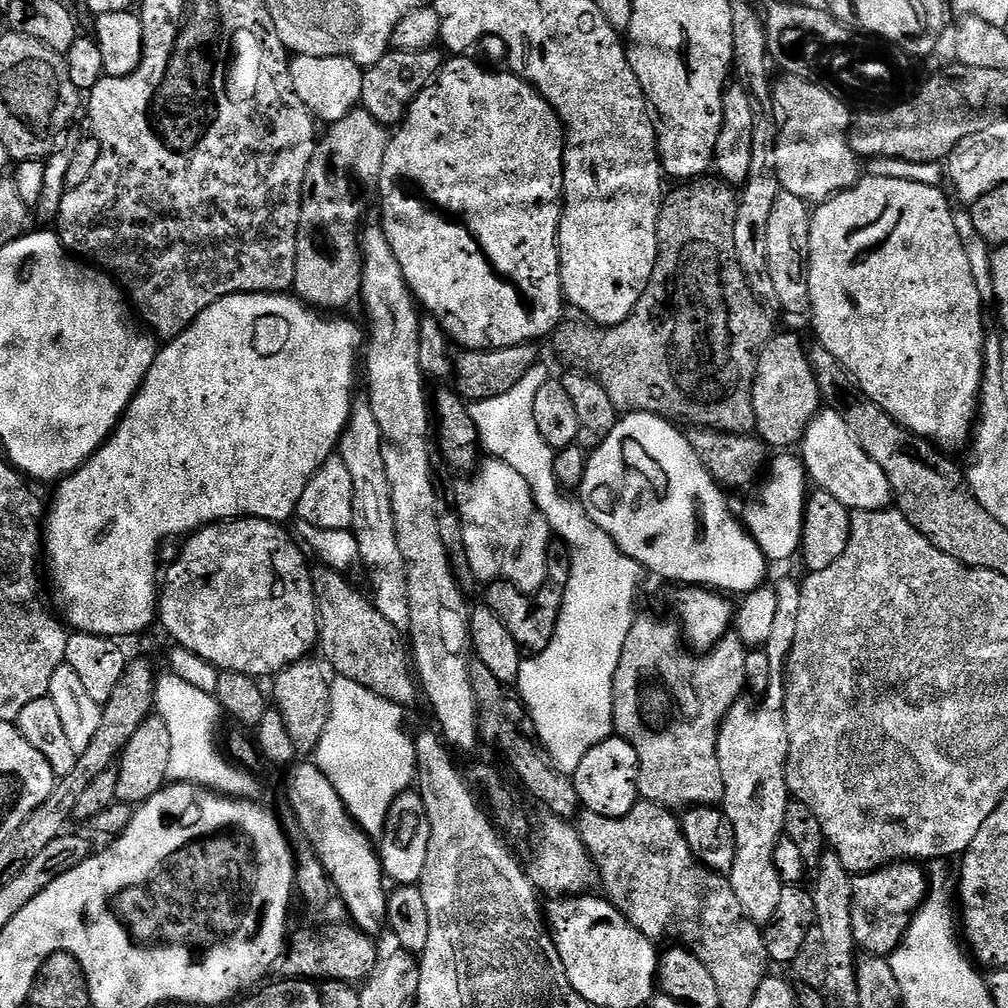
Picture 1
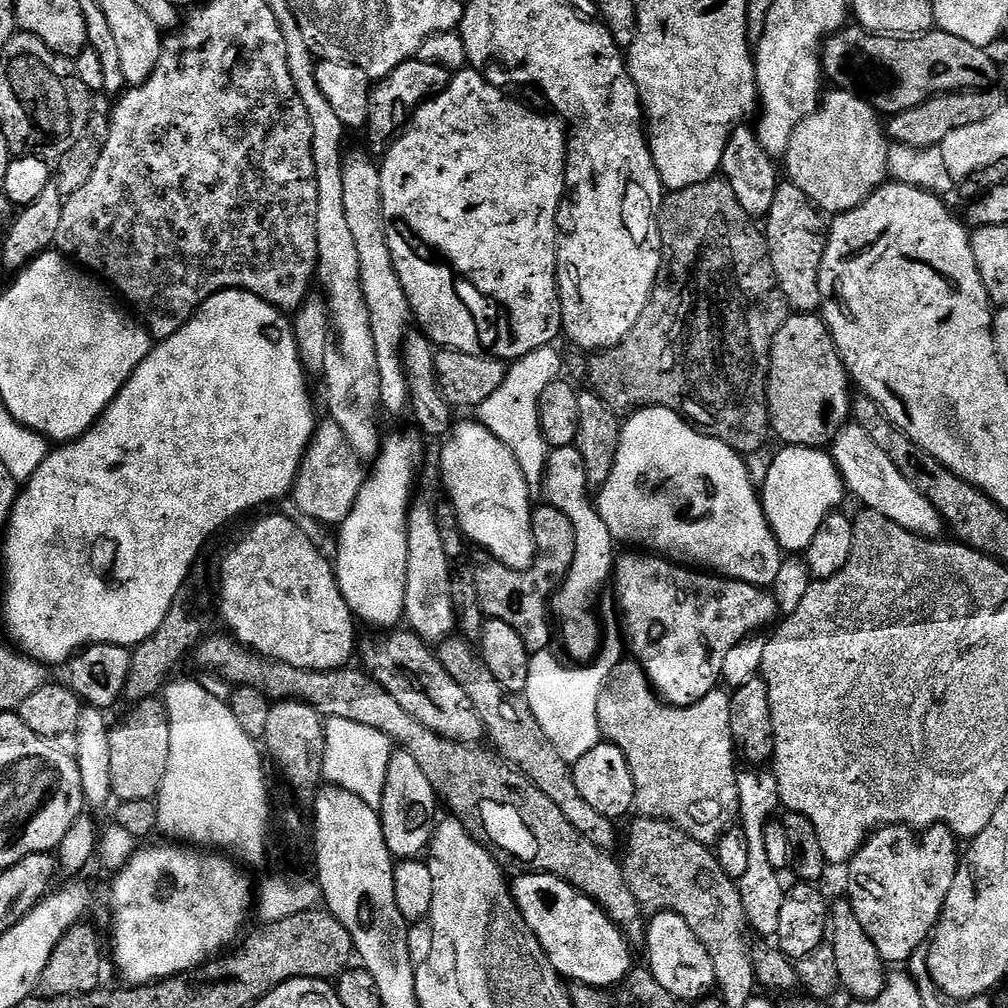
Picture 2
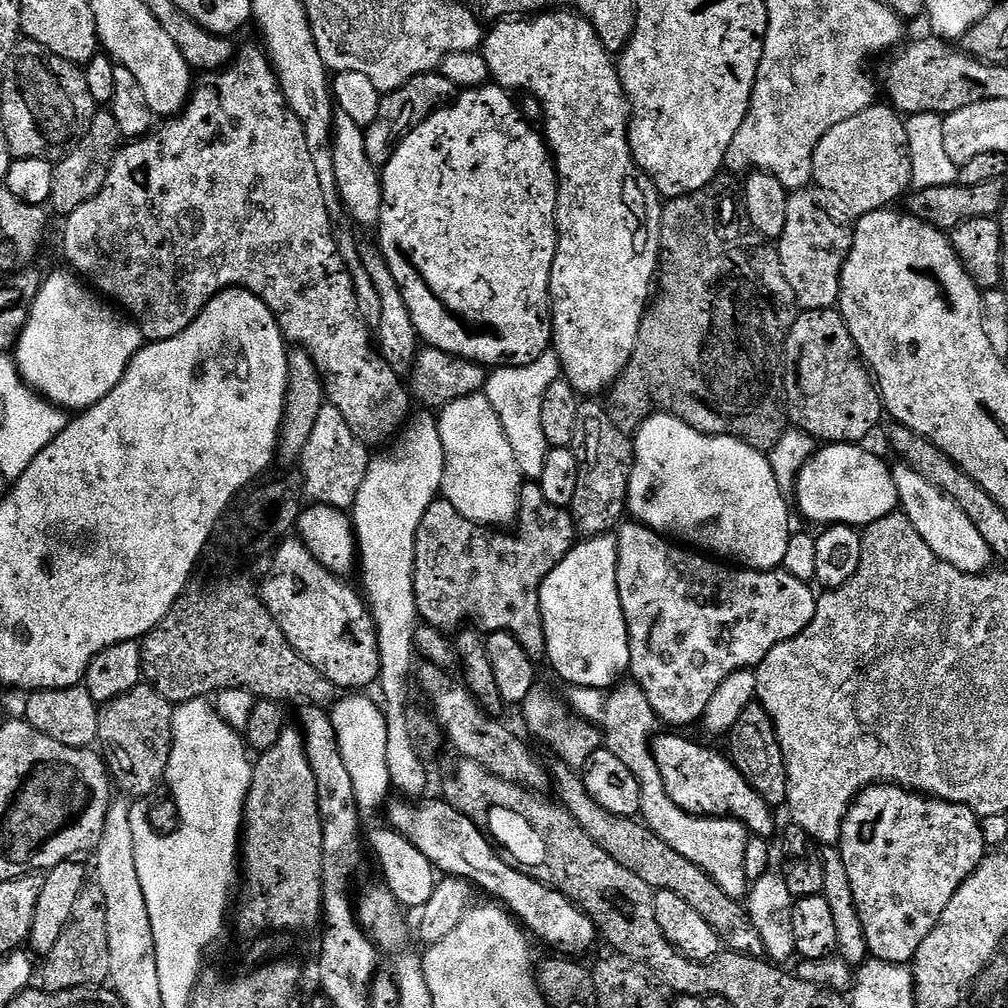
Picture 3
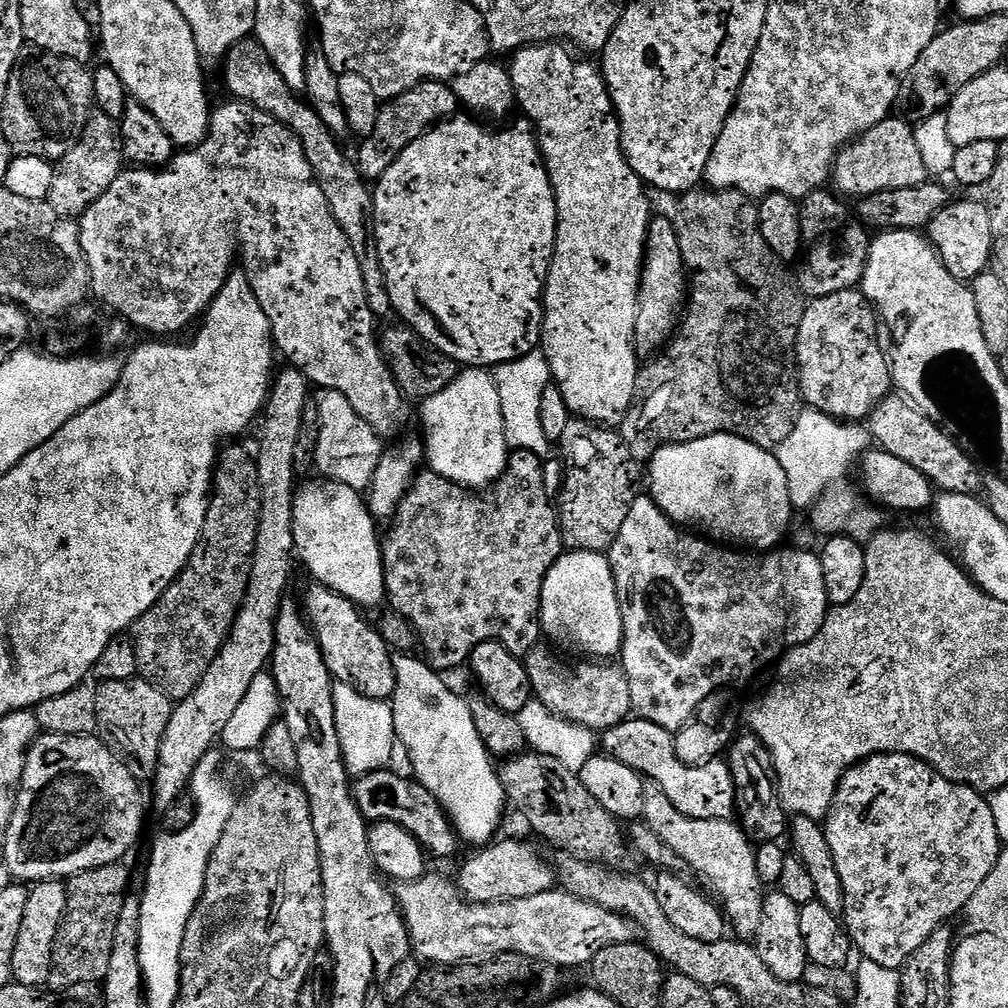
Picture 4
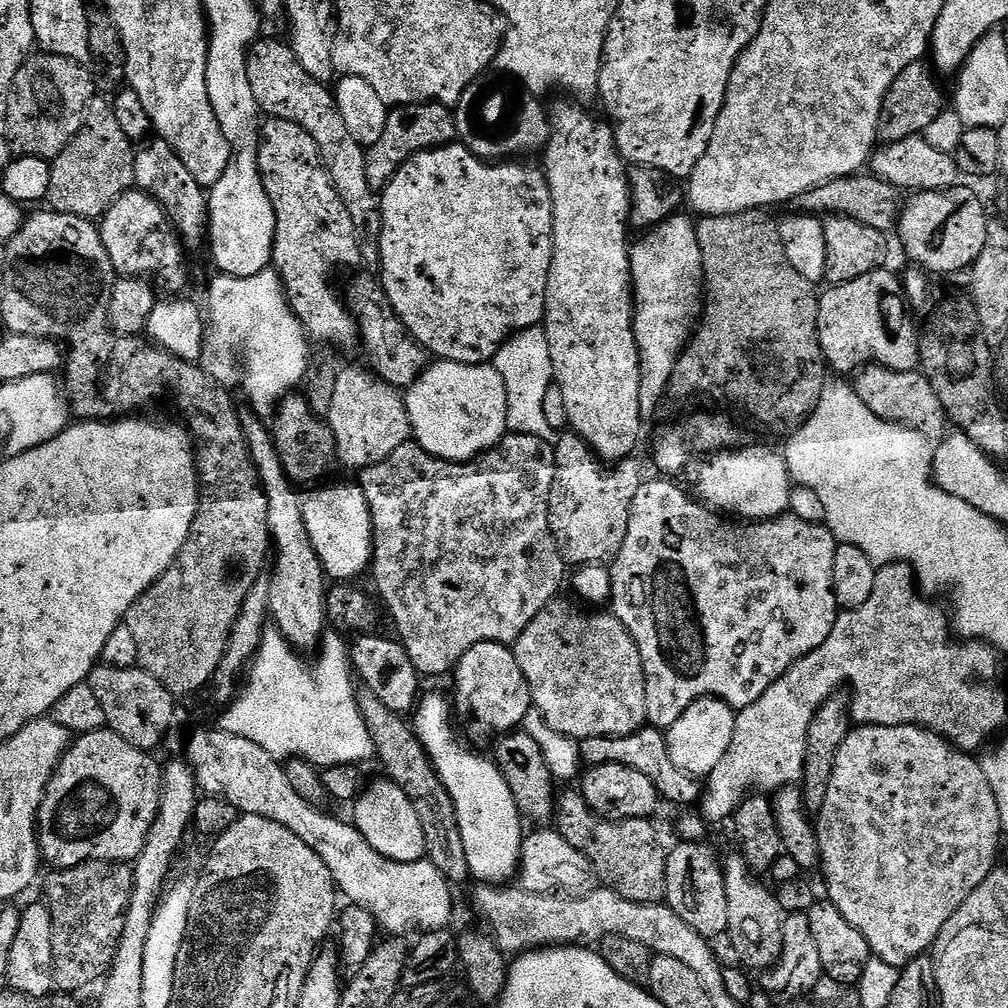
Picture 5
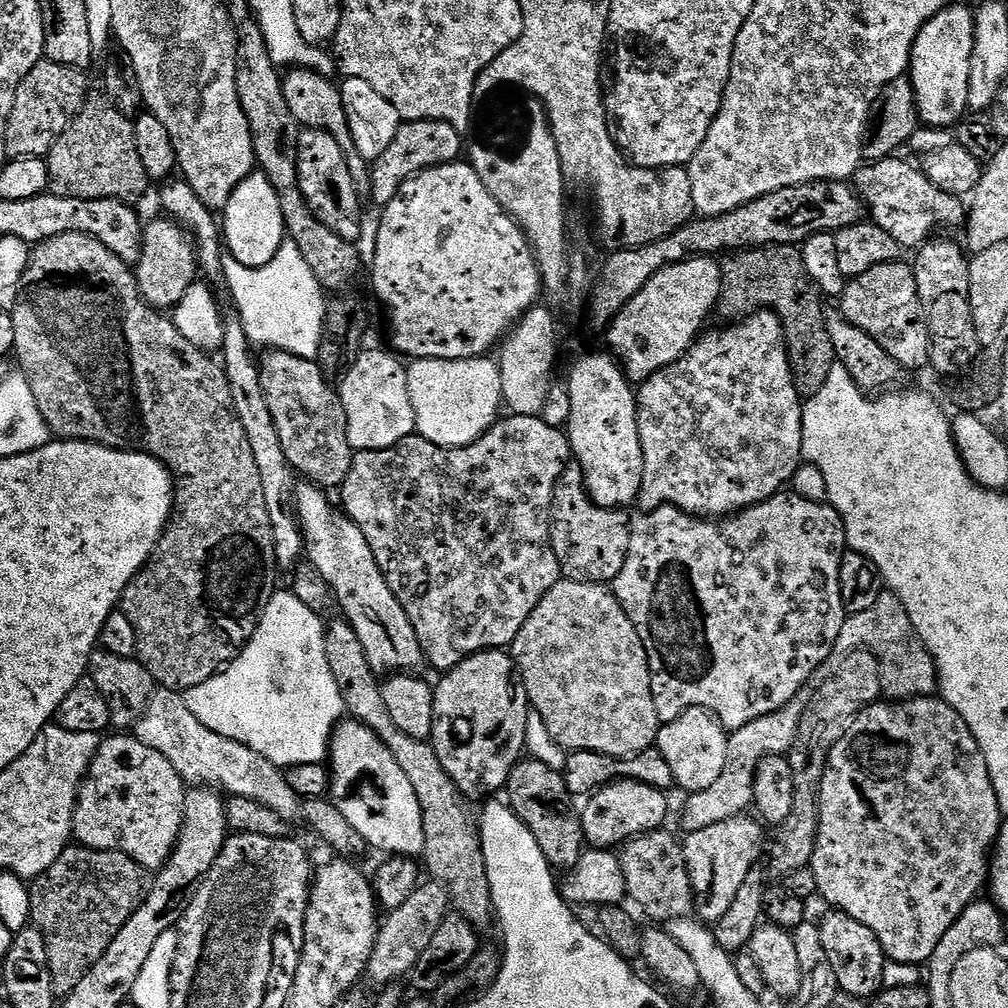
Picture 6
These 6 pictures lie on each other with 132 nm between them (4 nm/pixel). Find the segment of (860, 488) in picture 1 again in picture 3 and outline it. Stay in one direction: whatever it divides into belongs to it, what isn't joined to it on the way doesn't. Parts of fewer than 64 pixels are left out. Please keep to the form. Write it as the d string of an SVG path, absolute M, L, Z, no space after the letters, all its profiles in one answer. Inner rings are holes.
M900 462L897 465L891 471L892 481L898 490L899 507L914 530L918 530L922 542L926 542L926 546L930 546L930 550L934 550L942 562L950 562L950 566L958 570L969 572L972 576L987 573L993 567L994 557L990 546L986 546L986 540L982 534L978 534L970 518L966 518L963 510L946 493L930 486L926 478L922 478L907 464Z

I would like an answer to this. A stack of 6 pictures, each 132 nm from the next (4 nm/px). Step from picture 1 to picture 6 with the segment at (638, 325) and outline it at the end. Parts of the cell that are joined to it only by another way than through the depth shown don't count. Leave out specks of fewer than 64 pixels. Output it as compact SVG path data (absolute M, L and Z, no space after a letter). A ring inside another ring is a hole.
M771 244L768 248L737 252L725 260L728 261L722 264L724 277L718 312L728 322L761 310L775 312L784 327L796 389L804 398L818 394L818 390L826 386L826 378L830 378L830 370L838 361L834 354L834 342L830 342L830 330L826 330L826 304L806 270L803 251L794 244Z

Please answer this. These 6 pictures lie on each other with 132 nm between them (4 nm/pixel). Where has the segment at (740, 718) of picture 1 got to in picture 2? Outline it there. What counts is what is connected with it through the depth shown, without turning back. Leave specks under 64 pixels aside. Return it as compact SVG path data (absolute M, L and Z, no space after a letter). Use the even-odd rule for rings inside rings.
M768 770L741 771L738 775L738 794L740 795L740 810L738 813L739 827L746 834L746 842L750 842L750 867L738 882L744 913L748 919L748 927L757 937L775 937L778 922L782 919L782 904L786 884L783 884L781 873L770 866L770 858L766 854L766 838L764 831L773 819L772 811L781 807L780 791L776 785L776 777Z

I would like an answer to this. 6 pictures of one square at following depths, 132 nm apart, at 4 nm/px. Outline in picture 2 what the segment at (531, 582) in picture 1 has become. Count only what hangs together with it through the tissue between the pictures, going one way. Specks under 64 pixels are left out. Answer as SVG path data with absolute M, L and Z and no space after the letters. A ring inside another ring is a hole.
M475 419L464 420L453 427L450 435L443 441L444 449L440 452L440 472L444 475L444 488L448 491L451 507L456 513L460 530L469 541L488 551L493 560L502 562L514 570L524 572L531 568L536 560L536 543L532 533L533 489L526 482L514 454L485 424Z

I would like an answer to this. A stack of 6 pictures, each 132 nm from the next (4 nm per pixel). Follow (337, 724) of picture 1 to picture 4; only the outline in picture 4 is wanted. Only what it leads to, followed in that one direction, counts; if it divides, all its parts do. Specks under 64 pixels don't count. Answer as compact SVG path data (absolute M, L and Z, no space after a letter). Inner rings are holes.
M336 682L334 690L334 714L338 722L338 738L342 742L342 754L348 767L348 775L355 778L377 772L391 765L392 751L397 751L396 727L392 705L386 700L375 700L358 694L350 686Z

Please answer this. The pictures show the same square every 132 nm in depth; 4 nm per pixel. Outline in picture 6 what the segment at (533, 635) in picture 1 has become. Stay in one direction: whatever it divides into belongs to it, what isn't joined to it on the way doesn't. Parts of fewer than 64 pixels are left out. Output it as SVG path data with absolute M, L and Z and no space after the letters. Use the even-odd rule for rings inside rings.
M514 416L497 419L496 423L479 436L472 444L461 448L443 448L426 437L413 434L402 438L394 446L386 450L370 450L369 452L355 453L350 472L346 474L342 485L344 492L343 511L366 534L366 542L370 542L370 550L374 550L374 562L378 562L378 570L386 578L390 590L402 602L402 610L406 610L406 618L410 618L410 626L414 626L414 634L418 634L418 642L424 651L424 659L429 665L437 668L437 673L449 672L458 666L467 656L475 652L507 649L522 630L526 618L542 602L546 595L562 579L558 558L552 549L552 495L558 478L568 467L573 459L572 445L569 444L567 435L554 426L546 426L540 416Z

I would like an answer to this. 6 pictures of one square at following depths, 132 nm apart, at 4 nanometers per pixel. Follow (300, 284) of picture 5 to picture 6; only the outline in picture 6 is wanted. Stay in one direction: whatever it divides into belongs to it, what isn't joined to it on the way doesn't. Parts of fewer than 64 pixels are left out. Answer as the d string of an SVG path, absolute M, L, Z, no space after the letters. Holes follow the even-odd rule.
M304 128L298 138L298 178L300 189L310 206L310 210L319 218L323 224L330 226L334 234L353 242L359 241L360 236L360 196L361 189L356 187L354 178L350 174L348 160L344 156L342 146L334 142L330 133L323 132L321 128Z

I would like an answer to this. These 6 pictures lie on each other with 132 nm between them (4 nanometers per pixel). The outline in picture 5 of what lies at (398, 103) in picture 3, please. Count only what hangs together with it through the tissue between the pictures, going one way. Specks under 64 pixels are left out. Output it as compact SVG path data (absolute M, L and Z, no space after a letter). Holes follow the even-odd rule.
M401 104L393 107L386 118L386 130L378 142L367 145L366 182L370 182L373 192L383 193L386 185L402 170L402 166L419 152L429 152L431 148L445 148L457 139L456 118L453 109L446 104Z

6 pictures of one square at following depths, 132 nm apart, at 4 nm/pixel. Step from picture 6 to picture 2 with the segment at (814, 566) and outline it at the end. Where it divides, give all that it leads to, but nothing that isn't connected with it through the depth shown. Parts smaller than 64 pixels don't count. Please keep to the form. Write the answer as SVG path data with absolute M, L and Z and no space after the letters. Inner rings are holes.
M640 550L629 552L632 552L629 556L621 555L615 561L614 584L616 582L616 604L624 619L623 635L626 640L628 635L632 643L631 655L644 667L657 696L667 704L685 708L702 702L706 694L717 691L724 674L726 654L743 640L759 633L756 631L766 627L772 619L777 619L776 597L767 588L730 580L719 574L705 574L660 554L645 554Z

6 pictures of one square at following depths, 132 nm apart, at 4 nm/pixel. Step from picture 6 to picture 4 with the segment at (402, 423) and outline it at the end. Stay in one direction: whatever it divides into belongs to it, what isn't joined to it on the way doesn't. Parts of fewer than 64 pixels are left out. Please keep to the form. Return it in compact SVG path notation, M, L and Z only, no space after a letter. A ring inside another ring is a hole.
M324 390L319 395L320 433L315 463L319 475L357 490L371 489L374 470L386 447L385 441L361 418L358 410L346 402L346 394Z

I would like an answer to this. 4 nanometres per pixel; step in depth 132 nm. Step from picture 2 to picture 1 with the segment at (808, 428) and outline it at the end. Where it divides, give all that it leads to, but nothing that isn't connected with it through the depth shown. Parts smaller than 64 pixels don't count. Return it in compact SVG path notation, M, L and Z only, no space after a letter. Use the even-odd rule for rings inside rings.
M777 331L760 351L752 401L756 432L769 449L788 450L791 444L796 446L803 441L810 422L821 411L822 401L809 349L804 349L803 342L794 333Z

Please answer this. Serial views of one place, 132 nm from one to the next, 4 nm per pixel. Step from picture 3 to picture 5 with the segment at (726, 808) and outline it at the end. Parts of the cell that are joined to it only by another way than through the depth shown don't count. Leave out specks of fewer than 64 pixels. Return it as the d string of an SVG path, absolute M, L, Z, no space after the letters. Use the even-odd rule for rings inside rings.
M651 726L639 728L629 736L603 736L602 738L586 738L579 741L581 761L589 769L598 766L630 766L630 770L638 770L638 774L646 774L650 782L654 782L657 792L665 801L672 804L699 805L702 795L702 784L697 777L686 774L686 770L678 770L674 766L674 758L670 758L667 735L661 729Z

